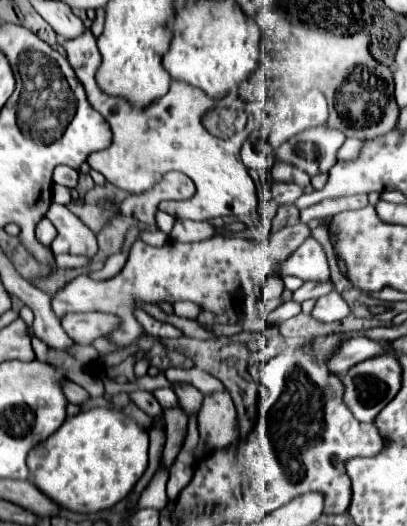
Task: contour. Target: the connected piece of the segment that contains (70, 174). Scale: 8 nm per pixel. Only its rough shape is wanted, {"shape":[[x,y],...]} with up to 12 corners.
{"shape":[[56,166],[54,182],[72,188],[78,172],[68,166]]}

